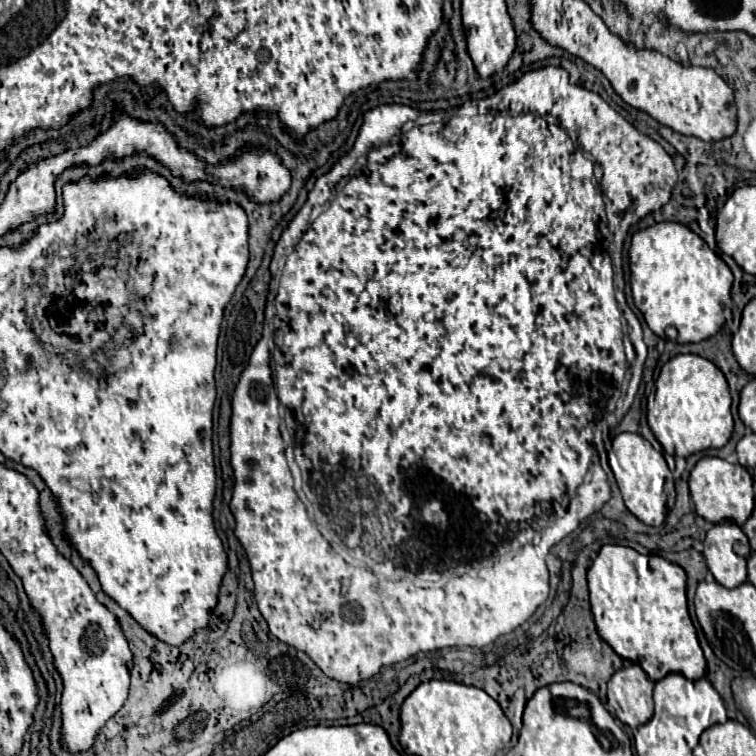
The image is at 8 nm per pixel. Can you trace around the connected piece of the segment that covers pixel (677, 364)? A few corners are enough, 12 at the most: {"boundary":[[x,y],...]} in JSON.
{"boundary":[[675,355],[647,397],[663,451],[689,457],[733,433],[723,373]]}

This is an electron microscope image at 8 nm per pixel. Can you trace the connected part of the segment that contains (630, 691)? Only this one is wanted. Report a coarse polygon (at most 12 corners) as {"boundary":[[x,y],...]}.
{"boundary":[[639,663],[607,683],[608,711],[631,729],[654,713],[654,685]]}

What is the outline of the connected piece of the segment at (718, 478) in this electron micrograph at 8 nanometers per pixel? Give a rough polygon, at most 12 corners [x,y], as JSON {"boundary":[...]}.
{"boundary":[[699,459],[689,477],[697,515],[743,525],[753,513],[749,471]]}

